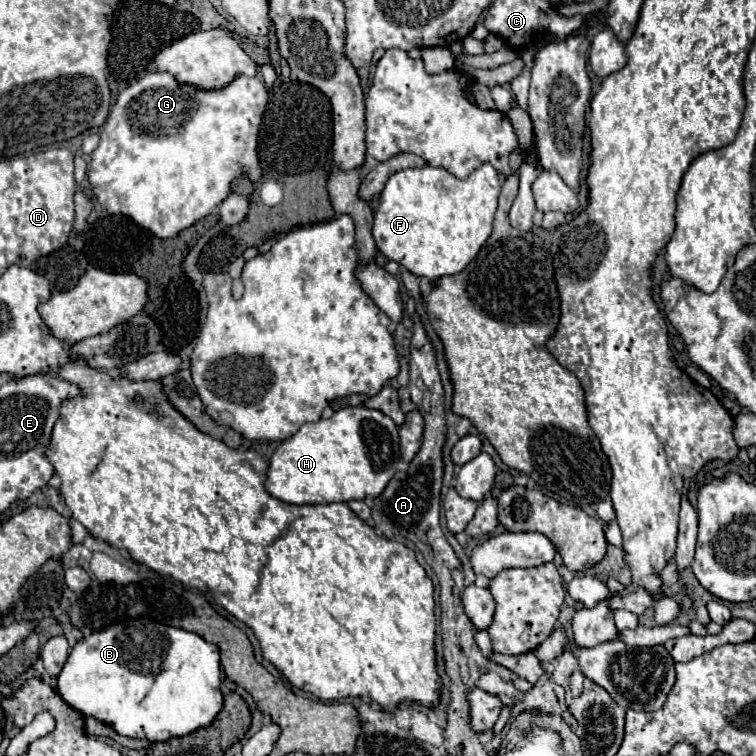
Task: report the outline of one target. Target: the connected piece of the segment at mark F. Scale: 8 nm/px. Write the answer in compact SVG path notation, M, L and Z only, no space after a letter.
M489 163L481 165L465 181L431 165L399 171L389 177L381 193L373 221L373 239L387 259L397 261L413 275L429 279L455 275L487 243L499 193L499 173Z

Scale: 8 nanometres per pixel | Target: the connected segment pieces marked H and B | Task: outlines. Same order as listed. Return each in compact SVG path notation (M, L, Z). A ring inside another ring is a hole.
M345 407L333 413L329 419L321 419L317 423L305 423L293 437L283 441L271 461L267 471L267 491L293 505L315 505L315 503L333 503L333 501L351 501L351 499L375 499L381 495L389 479L397 471L397 463L401 459L399 451L399 435L397 425L391 417L381 411L367 407Z
M135 617L117 621L79 639L59 673L57 691L73 709L107 723L123 737L167 741L213 723L215 715L223 707L221 681L219 647L191 631L153 621L149 617Z

